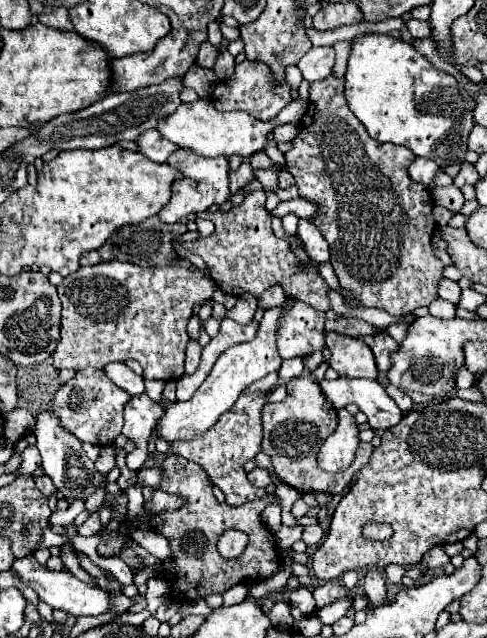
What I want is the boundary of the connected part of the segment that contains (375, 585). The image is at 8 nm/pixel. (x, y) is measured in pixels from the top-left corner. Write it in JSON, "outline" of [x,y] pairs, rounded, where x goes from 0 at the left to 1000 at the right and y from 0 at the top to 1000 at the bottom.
{"outline":[[[752,893],[747,900],[747,931],[760,944],[760,950],[780,950],[789,944],[797,944],[797,931],[793,931],[793,912],[780,893]]]}

